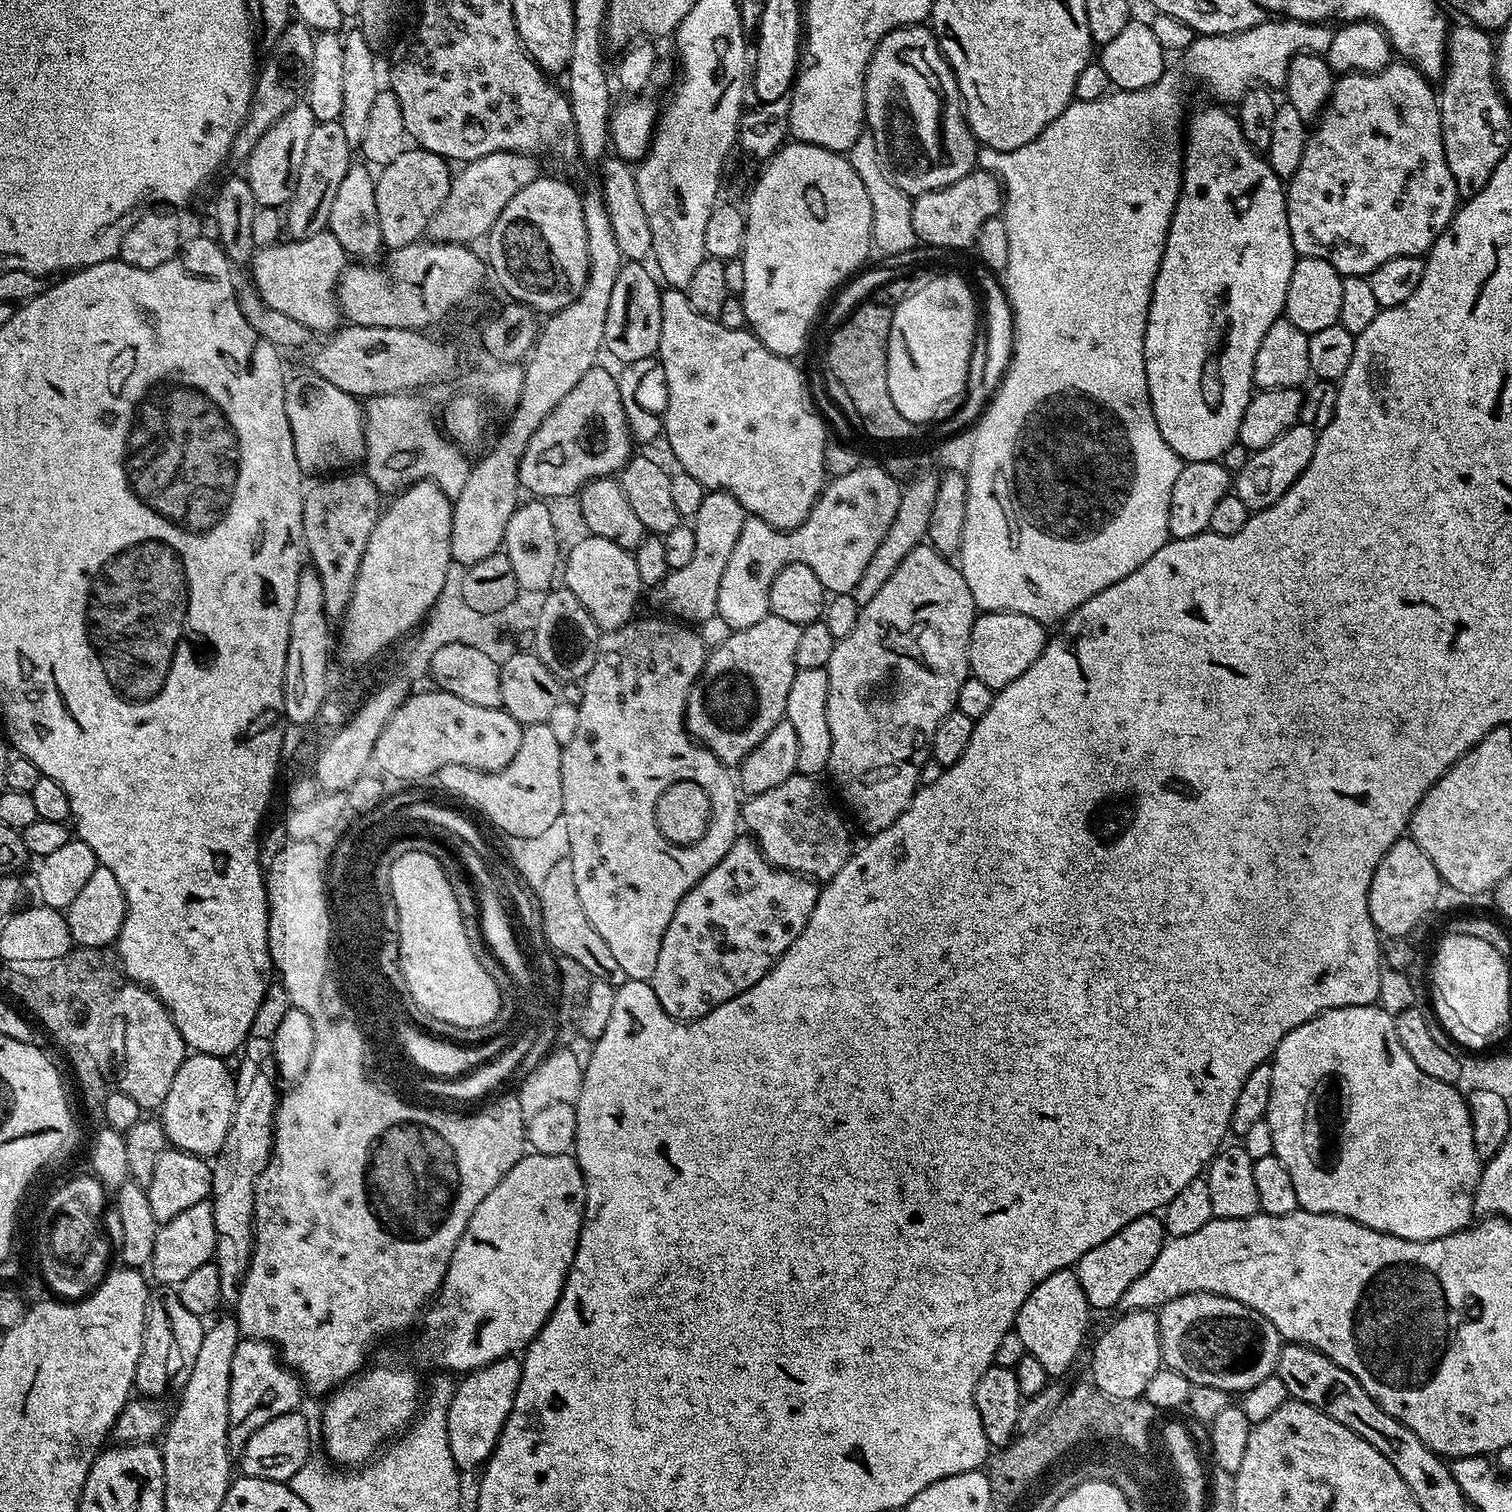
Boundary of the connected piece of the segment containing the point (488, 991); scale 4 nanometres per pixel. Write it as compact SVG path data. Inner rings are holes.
M429 853L403 854L390 870L387 887L400 919L400 969L417 1009L424 1011L425 1008L434 1019L444 1024L468 1028L464 1030L477 1030L494 1020L499 1010L498 987L470 950L462 926L462 914L439 861Z

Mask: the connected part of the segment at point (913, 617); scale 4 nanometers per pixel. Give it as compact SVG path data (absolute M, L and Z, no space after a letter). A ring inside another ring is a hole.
M925 542L919 544L914 550L910 550L910 554L906 554L906 558L902 558L902 566L898 566L898 570L894 570L894 574L890 574L890 578L886 578L886 586L882 586L882 590L878 590L878 594L874 594L874 598L870 598L870 602L862 605L860 617L854 626L854 630L850 630L850 634L846 634L846 638L837 640L834 646L834 654L830 654L830 662L828 663L828 693L826 694L826 726L830 726L830 738L832 745L830 746L830 758L828 759L827 771L832 772L832 780L836 783L835 791L840 791L839 799L849 804L856 811L856 816L860 819L860 824L865 828L865 833L875 834L883 830L886 826L890 826L890 822L894 822L898 818L898 814L902 814L902 810L906 810L906 806L916 795L918 785L920 784L920 768L930 759L930 749L932 746L932 735L936 733L936 727L943 722L944 717L956 707L956 699L958 698L958 690L962 686L964 680L969 679L970 669L968 666L968 643L970 642L970 630L974 626L974 622L978 618L978 609L974 602L974 594L970 594L970 586L966 586L966 578L959 567L949 557L943 556L938 549L933 548L931 544Z

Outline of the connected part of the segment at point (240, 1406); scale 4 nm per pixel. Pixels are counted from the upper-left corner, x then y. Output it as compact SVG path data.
M242 1338L237 1343L230 1369L229 1388L229 1448L239 1450L266 1422L274 1422L287 1412L301 1407L302 1381L283 1360L275 1348L264 1340Z

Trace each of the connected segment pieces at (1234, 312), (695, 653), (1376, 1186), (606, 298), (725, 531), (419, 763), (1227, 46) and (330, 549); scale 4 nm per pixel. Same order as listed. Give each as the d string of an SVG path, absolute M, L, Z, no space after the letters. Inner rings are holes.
M1216 106L1220 108L1204 108L1201 112L1196 112L1186 124L1186 143L1184 149L1184 181L1180 183L1180 193L1178 194L1178 202L1176 209L1172 215L1170 222L1170 230L1166 238L1166 246L1162 254L1162 262L1160 269L1156 275L1156 281L1152 287L1152 301L1148 307L1148 325L1146 326L1146 334L1144 335L1144 365L1146 366L1146 382L1148 383L1148 393L1150 394L1150 402L1154 410L1154 418L1158 422L1158 430L1162 434L1162 438L1167 442L1177 454L1180 455L1181 461L1191 462L1193 460L1220 460L1224 452L1238 440L1238 426L1242 426L1242 414L1246 414L1246 406L1250 402L1250 398L1254 394L1254 385L1252 383L1252 375L1254 374L1254 354L1258 354L1258 346L1262 346L1262 338L1266 335L1266 330L1270 330L1270 326L1274 326L1276 320L1281 319L1284 303L1286 302L1286 290L1290 286L1290 274L1294 274L1294 266L1297 262L1296 251L1292 245L1290 238L1290 222L1288 221L1288 197L1286 195L1285 181L1278 175L1274 174L1274 170L1269 166L1267 159L1256 149L1250 146L1250 142L1246 142L1246 138L1242 132L1240 121L1236 119L1231 111L1227 112L1227 107Z
M633 619L631 622L623 624L620 628L614 628L605 631L601 635L598 646L596 647L596 661L582 681L580 696L580 709L576 712L576 729L572 732L572 741L563 745L560 754L560 773L562 774L562 828L568 835L567 859L572 861L574 866L574 883L578 889L578 898L582 901L582 910L586 910L586 918L590 918L590 926L602 934L602 939L606 941L606 946L610 946L618 966L622 966L623 972L628 975L629 980L641 979L640 964L644 964L643 975L651 978L654 974L654 966L658 962L658 950L662 950L662 938L666 934L666 926L670 926L670 918L674 918L674 910L678 910L678 902L686 898L686 894L697 882L722 858L726 858L726 850L738 838L736 831L742 828L742 796L738 791L737 781L732 776L729 769L719 760L716 755L709 752L707 748L693 741L689 736L687 727L684 723L684 707L688 705L688 692L692 685L696 683L699 675L704 670L704 661L706 659L706 645L700 641L699 631L685 626L680 622L666 620L639 620ZM679 780L693 780L703 790L709 794L709 802L712 807L712 813L709 816L709 826L704 837L690 845L671 844L659 833L658 824L655 822L655 807L658 806L658 798L672 783Z
M1376 1004L1366 1006L1342 1006L1319 1012L1313 1020L1302 1022L1276 1047L1270 1057L1272 1081L1270 1082L1270 1106L1266 1119L1270 1122L1270 1134L1274 1134L1274 1154L1286 1166L1290 1182L1294 1182L1294 1194L1298 1194L1300 1208L1305 1212L1345 1216L1370 1230L1385 1232L1403 1240L1426 1242L1434 1238L1446 1238L1469 1227L1474 1220L1474 1196L1482 1162L1474 1150L1474 1134L1470 1126L1468 1101L1465 1093L1456 1086L1438 1082L1430 1074L1422 1074L1410 1059L1410 1054L1402 1050L1398 1042L1396 1021L1393 1013Z
M592 188L581 195L582 218L586 222L586 250L588 251L588 277L582 294L570 306L551 313L548 320L536 333L536 343L523 365L522 390L515 408L511 409L512 421L504 428L504 433L496 445L468 469L466 486L462 494L454 498L452 505L452 526L450 530L450 554L457 565L467 566L490 558L490 554L501 551L506 522L518 506L516 495L521 495L520 463L522 454L538 426L546 422L550 410L578 386L586 370L597 367L596 360L602 356L606 313L610 311L610 298L618 270L625 264L620 253L614 226L610 226L610 214L606 210L603 191Z
M712 490L705 493L701 509L692 518L695 550L689 565L669 571L667 578L655 589L655 600L670 612L671 617L690 624L701 624L716 615L718 584L745 519L744 508L729 492Z
M443 690L432 692L413 691L406 700L388 717L380 737L376 739L374 764L385 777L393 776L396 780L424 780L435 777L442 766L466 766L479 772L497 772L502 770L518 752L522 742L524 728L503 708L474 706L474 702L462 702L454 694Z
M1284 18L1265 19L1263 24L1233 36L1197 36L1196 41L1182 54L1185 70L1194 79L1201 80L1220 99L1217 100L1220 102L1228 102L1224 100L1239 101L1247 88L1267 86L1273 90L1279 89L1288 76L1292 59L1303 52L1327 53L1333 33L1333 29L1324 22L1309 22L1304 18L1301 20L1280 19Z
M348 470L320 478L304 493L302 526L307 559L322 582L325 614L343 617L358 578L362 554L382 511L382 493L363 471Z

